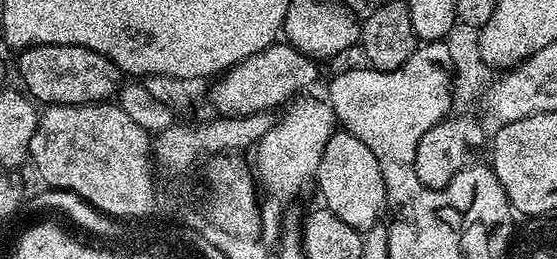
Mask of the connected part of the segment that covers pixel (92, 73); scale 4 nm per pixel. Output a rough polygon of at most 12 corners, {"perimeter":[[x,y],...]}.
{"perimeter":[[75,45],[17,54],[21,88],[48,105],[119,92],[112,59]]}

